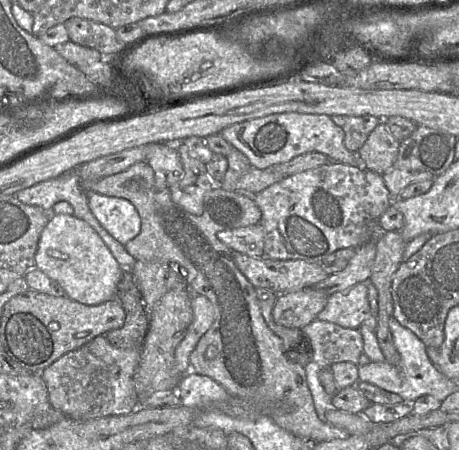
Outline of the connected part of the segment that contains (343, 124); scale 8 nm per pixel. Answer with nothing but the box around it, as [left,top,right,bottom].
[331,115,382,153]

